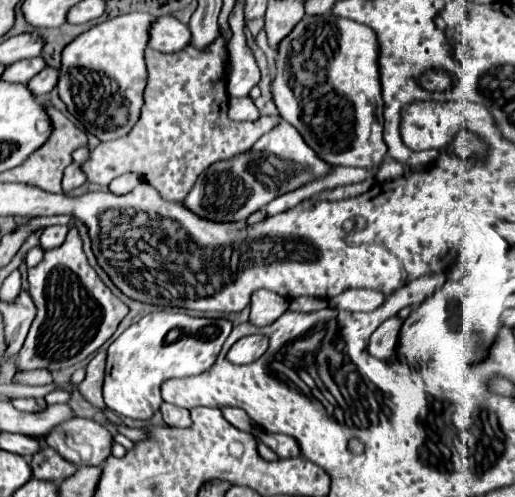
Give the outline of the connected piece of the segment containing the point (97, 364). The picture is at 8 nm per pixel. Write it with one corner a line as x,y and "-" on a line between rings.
99,351
90,360
90,364
86,366
84,382
78,386
80,394
84,394
96,406
104,406
104,400
102,400
102,380
104,380
105,375
106,357
106,351

